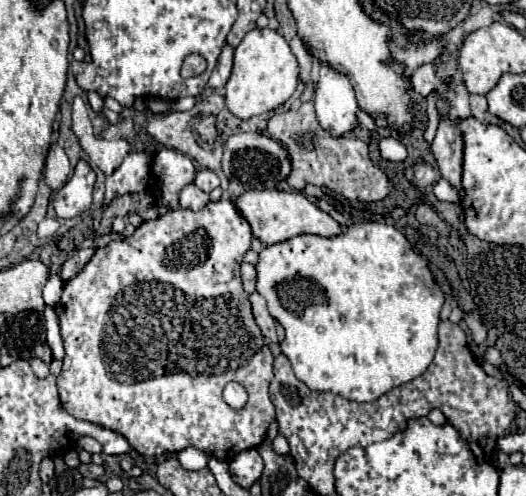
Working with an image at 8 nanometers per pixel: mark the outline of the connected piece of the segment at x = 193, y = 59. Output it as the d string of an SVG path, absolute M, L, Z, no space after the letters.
M190 54L186 60L184 60L184 64L182 64L182 76L184 78L190 78L190 76L198 76L198 74L202 74L204 70L206 70L206 60L202 60L202 56L198 56L198 54Z

